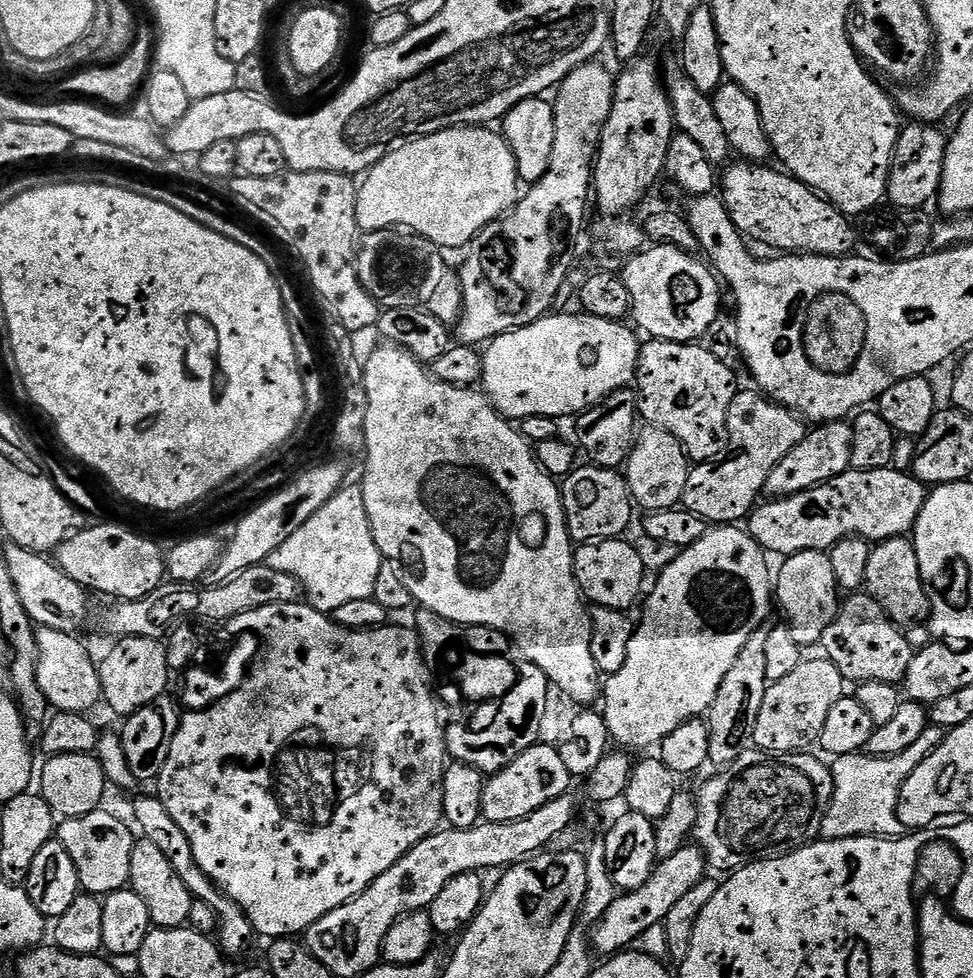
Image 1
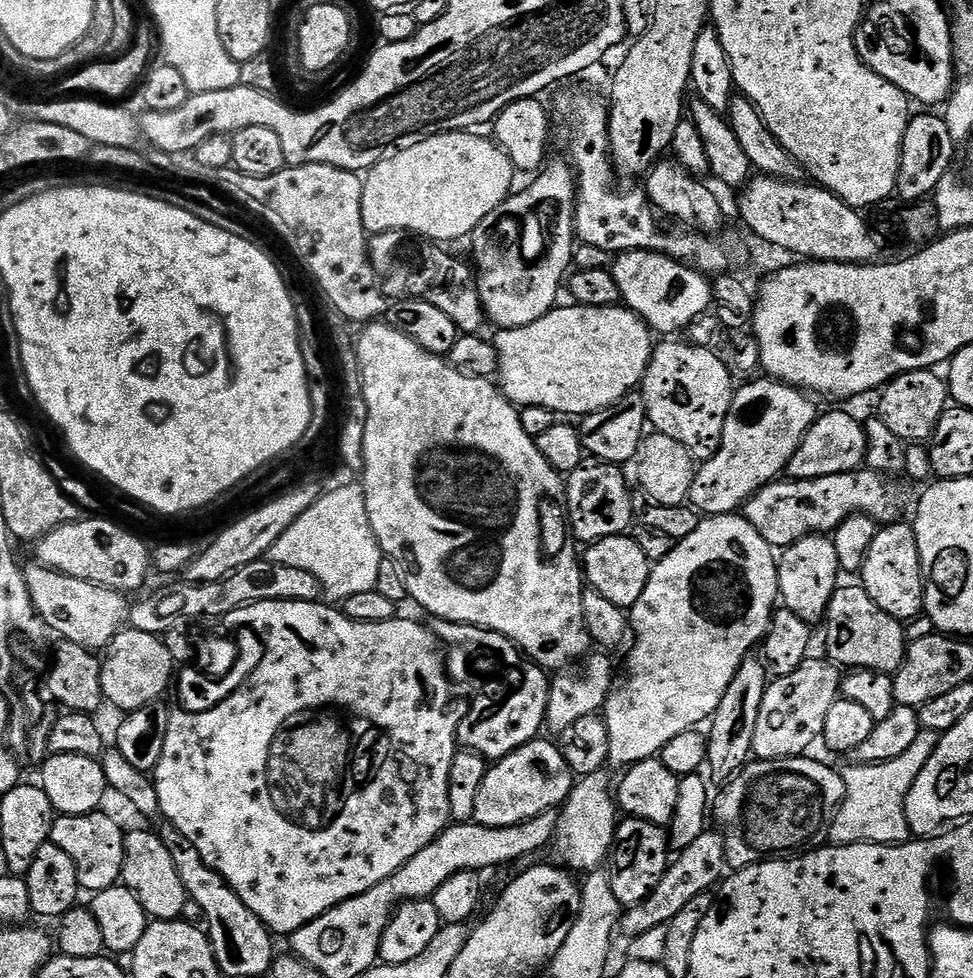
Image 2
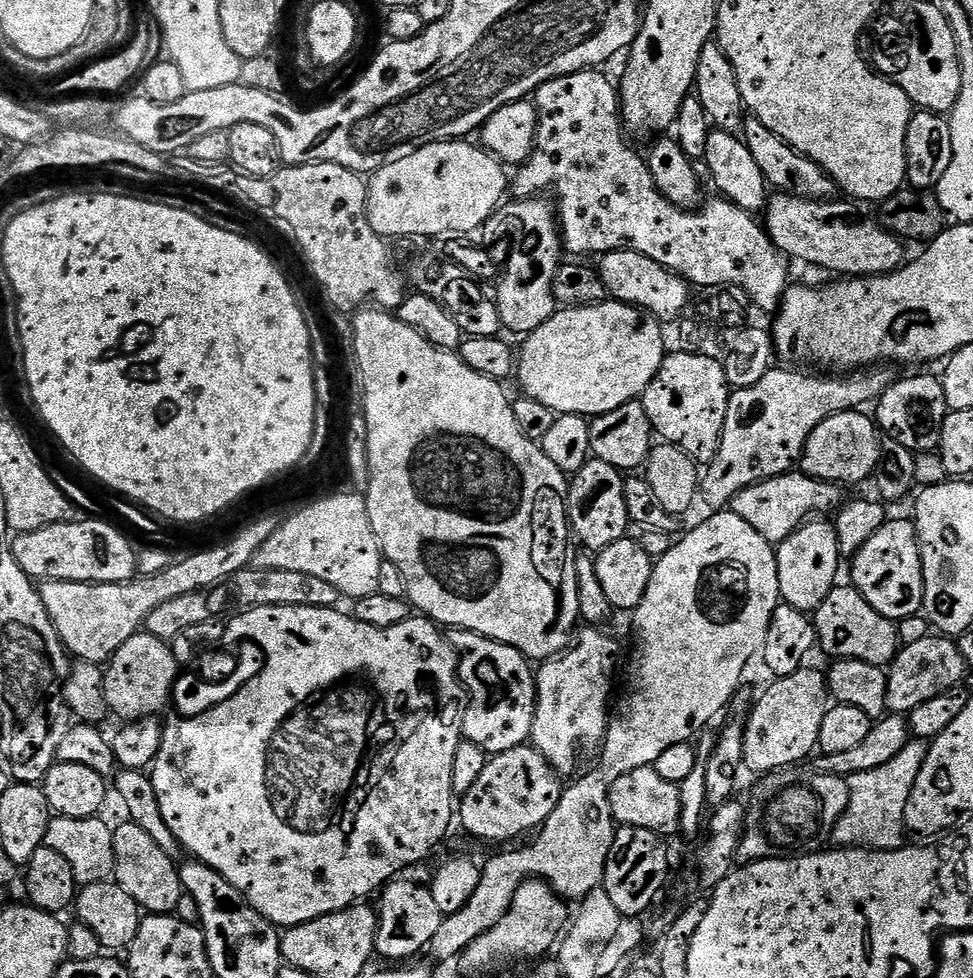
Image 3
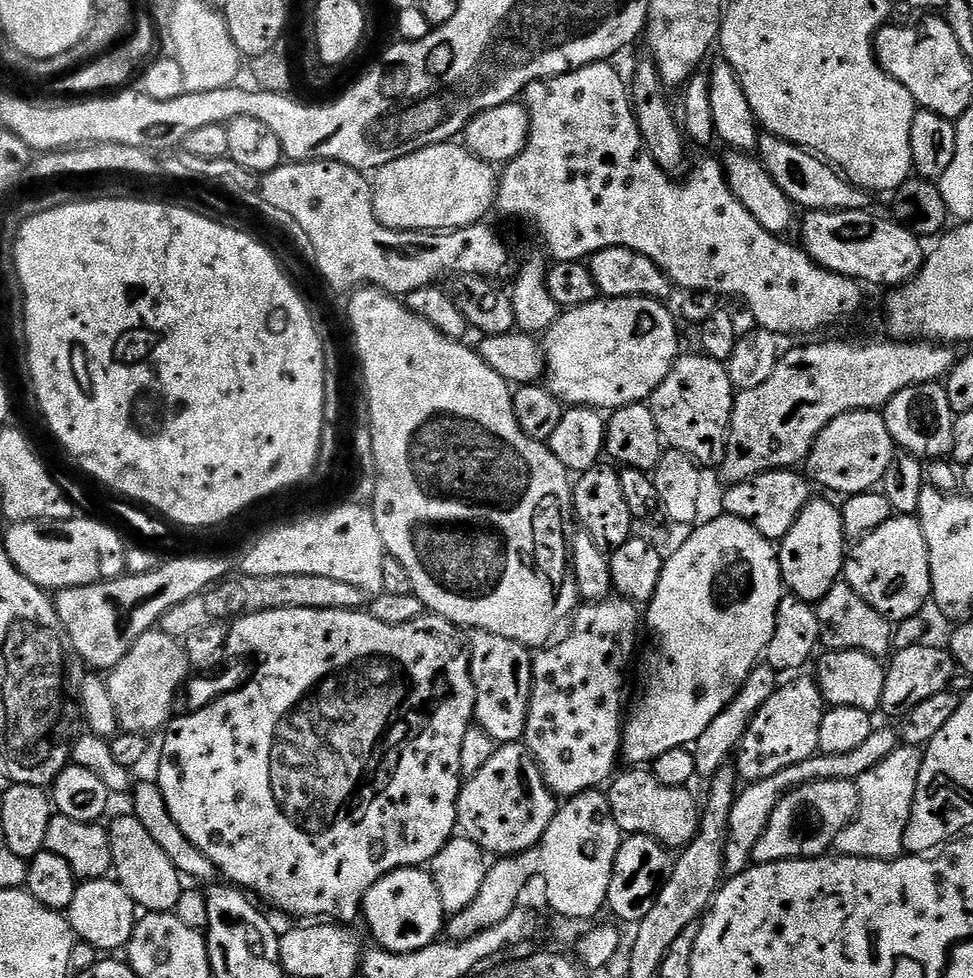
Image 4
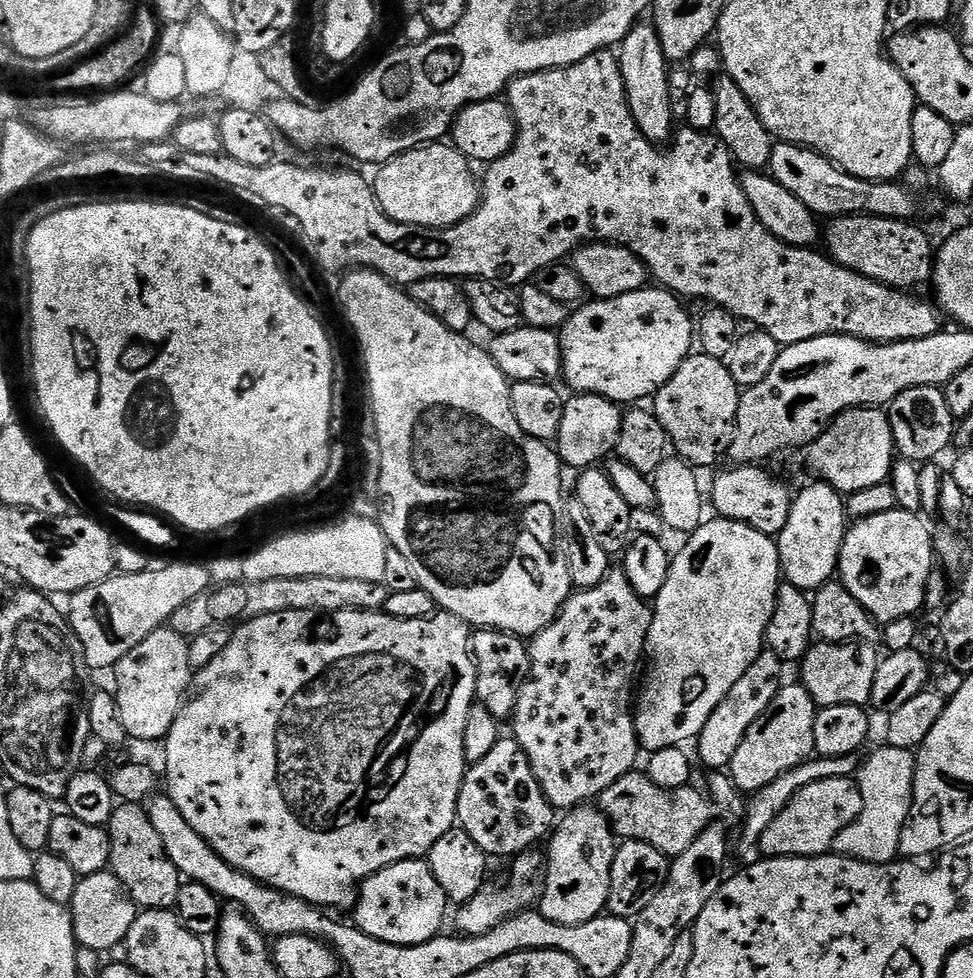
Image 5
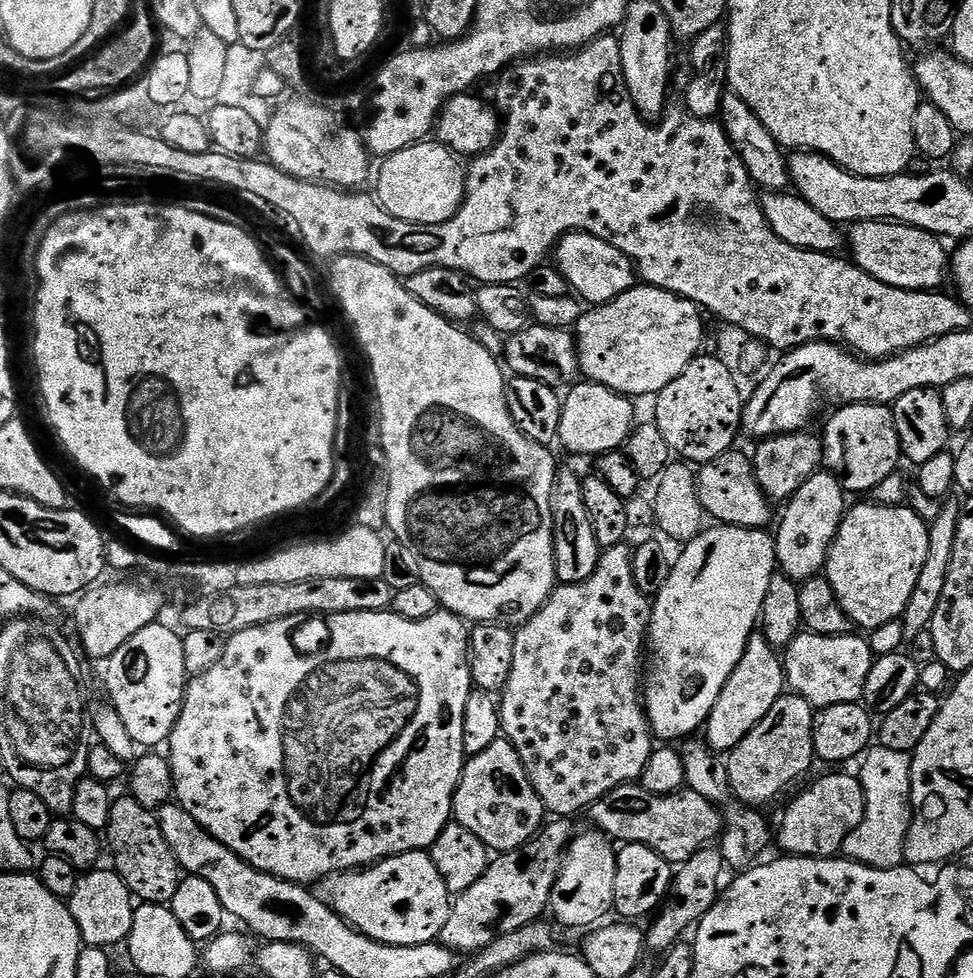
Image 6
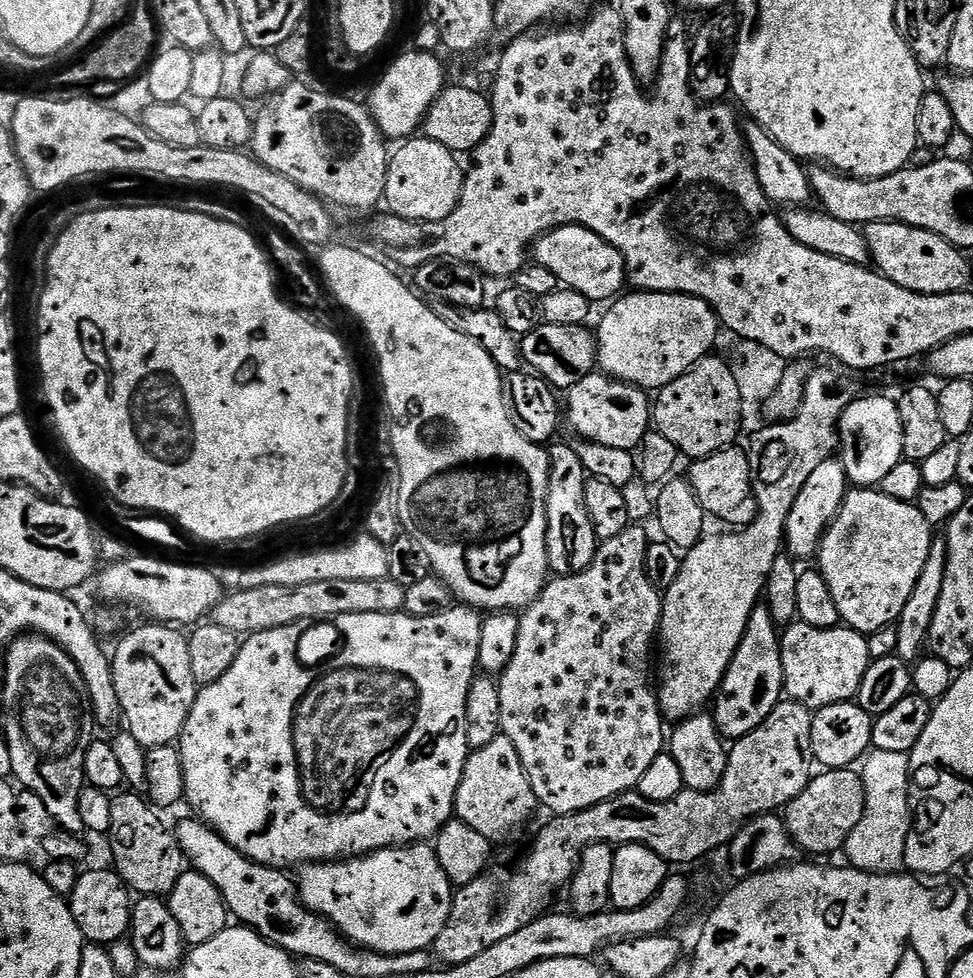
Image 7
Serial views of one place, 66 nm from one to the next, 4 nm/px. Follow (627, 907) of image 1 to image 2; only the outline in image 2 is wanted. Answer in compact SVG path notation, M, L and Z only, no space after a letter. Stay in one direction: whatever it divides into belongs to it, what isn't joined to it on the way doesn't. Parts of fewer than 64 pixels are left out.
M706 830L669 863L664 871L664 877L658 882L658 886L652 888L652 893L642 902L631 905L623 913L619 922L619 931L625 932L628 936L644 936L655 928L663 929L674 918L674 914L678 914L678 910L686 906L686 902L698 898L698 894L703 892L712 892L721 883L725 872L722 837L719 831Z

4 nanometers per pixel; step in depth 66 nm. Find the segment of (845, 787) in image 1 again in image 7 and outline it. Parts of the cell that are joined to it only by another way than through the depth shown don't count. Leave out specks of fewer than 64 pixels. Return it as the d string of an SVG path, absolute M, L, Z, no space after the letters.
M872 748L871 751L863 757L862 765L859 769L861 780L864 781L864 813L862 822L850 830L850 838L846 838L842 849L842 856L845 856L847 863L851 867L869 872L870 874L882 874L890 876L900 874L906 868L906 842L912 829L912 817L914 815L914 801L910 795L912 791L912 771L908 761L909 753L878 750Z

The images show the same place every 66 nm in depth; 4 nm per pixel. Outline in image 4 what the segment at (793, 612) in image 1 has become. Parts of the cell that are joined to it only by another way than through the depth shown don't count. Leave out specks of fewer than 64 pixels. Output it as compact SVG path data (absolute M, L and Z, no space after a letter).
M809 500L792 529L779 541L778 555L785 589L803 600L819 602L841 579L844 571L846 537L840 508L828 500Z

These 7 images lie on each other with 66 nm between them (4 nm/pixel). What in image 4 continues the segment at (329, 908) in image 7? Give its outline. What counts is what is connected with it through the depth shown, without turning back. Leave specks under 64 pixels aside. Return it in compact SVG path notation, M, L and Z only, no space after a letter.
M399 868L386 874L364 896L362 905L363 919L368 919L368 928L377 945L391 952L413 952L437 943L446 928L446 913L442 898L438 898L438 886L434 886L431 871L419 868Z

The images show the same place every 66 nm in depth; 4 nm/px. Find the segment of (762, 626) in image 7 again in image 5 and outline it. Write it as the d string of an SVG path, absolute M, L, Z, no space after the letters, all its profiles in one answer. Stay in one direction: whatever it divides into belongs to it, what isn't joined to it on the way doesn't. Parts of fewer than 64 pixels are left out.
M767 650L761 652L746 670L746 674L742 674L742 678L734 682L730 694L726 694L726 698L718 702L718 710L714 710L710 718L706 718L706 726L702 726L699 736L694 741L694 747L698 760L700 755L701 762L708 767L708 770L724 770L735 761L738 746L742 746L746 738L746 730L750 730L750 726L758 722L766 706L770 706L770 702L774 702L774 698L780 693L782 687L780 668L782 662L776 655Z

